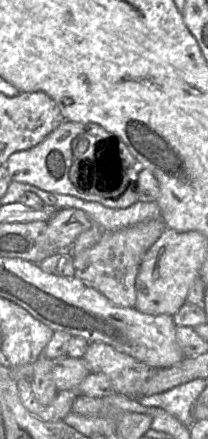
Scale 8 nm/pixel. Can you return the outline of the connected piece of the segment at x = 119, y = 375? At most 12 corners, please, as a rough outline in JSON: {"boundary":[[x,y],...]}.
{"boundary":[[102,342],[82,358],[109,377],[117,393],[137,400],[145,363]]}

